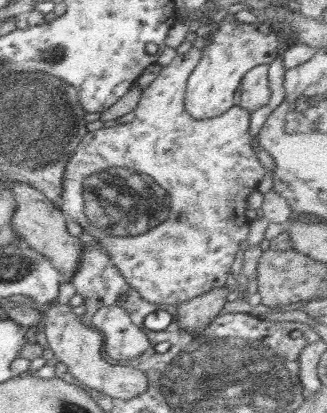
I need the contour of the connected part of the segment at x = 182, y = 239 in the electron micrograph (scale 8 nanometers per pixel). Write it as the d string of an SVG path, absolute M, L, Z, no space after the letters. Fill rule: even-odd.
M201 36L198 42L194 43L194 46L184 54L178 54L173 58L171 63L161 69L158 77L156 77L153 82L151 82L146 88L142 88L142 94L140 96L137 107L132 111L135 114L133 120L127 124L116 124L113 123L111 127L103 127L98 130L87 131L83 139L79 141L77 149L67 161L65 165L64 176L62 179L61 197L59 197L58 206L62 212L68 217L70 224L74 227L80 227L87 230L87 234L91 234L95 238L97 244L103 248L109 258L111 258L113 264L118 268L121 276L139 293L139 296L143 300L147 300L149 304L175 304L178 306L181 302L187 302L191 298L197 298L201 294L207 294L209 290L215 288L223 288L227 282L227 274L229 274L230 266L235 262L235 256L241 248L241 242L245 242L249 238L249 228L251 228L251 221L247 217L247 198L249 194L257 192L258 185L260 182L268 176L268 171L261 165L259 161L258 154L253 151L252 140L250 135L250 120L249 112L239 105L231 106L225 114L219 114L215 119L195 119L191 118L191 114L185 110L184 107L184 92L186 91L186 84L189 76L193 74L195 66L199 64L203 56L203 44L201 44ZM98 175L99 180L105 182L109 185L113 181L117 180L123 182L126 186L126 190L123 194L123 207L132 207L129 212L126 212L123 217L123 223L128 223L124 227L123 236L107 236L105 232L97 230L89 218L85 216L83 212L83 186L85 185L87 179Z

